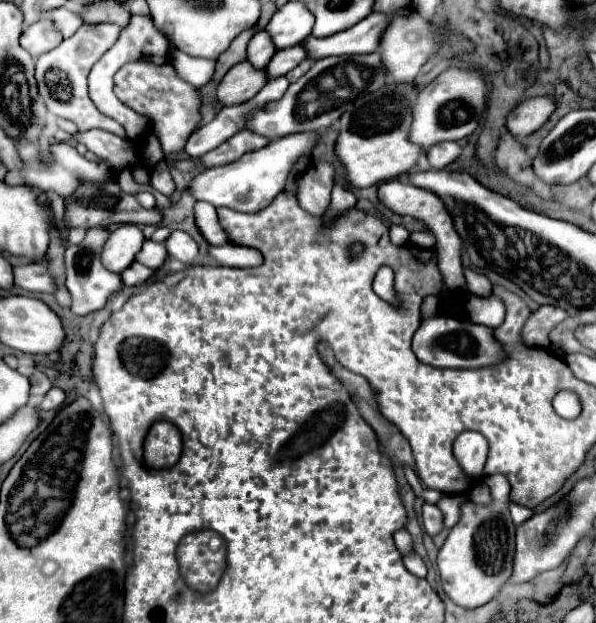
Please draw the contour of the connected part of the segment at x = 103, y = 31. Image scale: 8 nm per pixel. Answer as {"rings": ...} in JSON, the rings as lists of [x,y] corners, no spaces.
{"rings":[[[113,23],[81,25],[81,29],[77,29],[77,33],[73,37],[63,39],[61,45],[57,45],[55,49],[37,57],[35,79],[39,85],[39,93],[51,113],[73,121],[77,127],[101,127],[101,129],[125,139],[127,137],[125,129],[117,121],[99,113],[87,93],[87,75],[89,75],[91,67],[117,41],[119,33],[121,33],[121,27],[113,25]]]}

